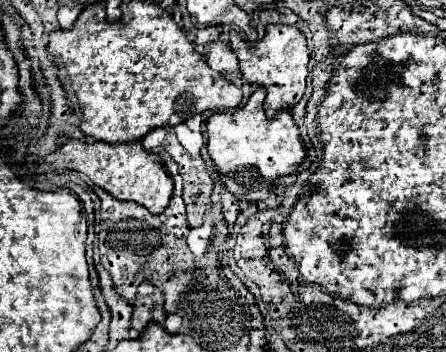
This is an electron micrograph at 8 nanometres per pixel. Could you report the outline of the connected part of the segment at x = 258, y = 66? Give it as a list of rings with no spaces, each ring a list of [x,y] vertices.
[[[268,24],[264,38],[260,42],[256,42],[252,48],[248,48],[248,42],[238,32],[232,30],[230,46],[234,48],[234,52],[238,56],[244,78],[266,88],[264,110],[268,116],[274,116],[278,110],[292,108],[294,104],[300,102],[300,98],[306,90],[310,52],[308,52],[304,34],[298,28],[286,26],[286,24]]]

